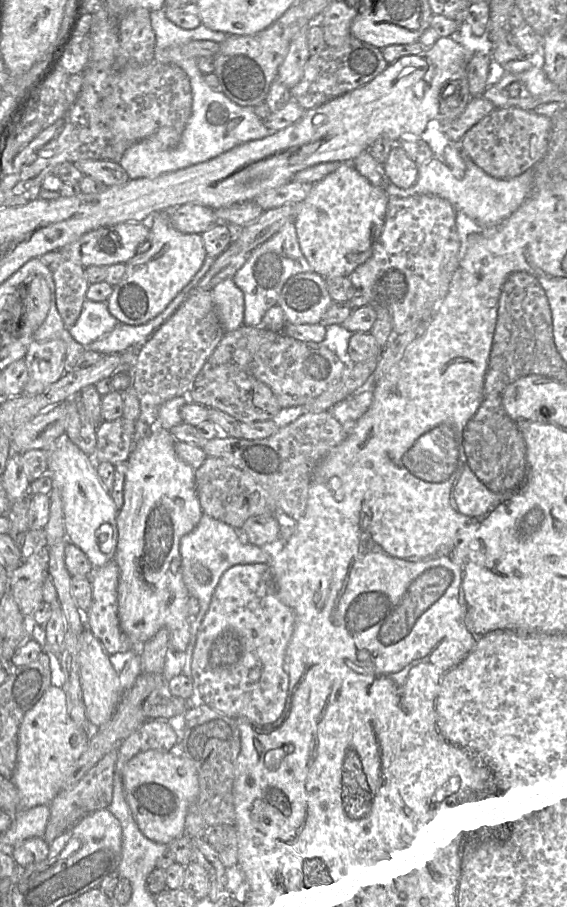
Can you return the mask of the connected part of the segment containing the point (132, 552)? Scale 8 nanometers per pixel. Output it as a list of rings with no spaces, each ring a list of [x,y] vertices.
[[[157,427],[138,443],[125,463],[124,503],[116,518],[118,542],[114,561],[119,568],[117,594],[120,626],[134,648],[140,648],[161,628],[167,628],[170,633],[169,647],[185,652],[191,636],[187,619],[187,603],[191,596],[182,576],[180,540],[197,526],[204,512],[197,494],[195,469],[177,456],[175,442],[170,430]]]

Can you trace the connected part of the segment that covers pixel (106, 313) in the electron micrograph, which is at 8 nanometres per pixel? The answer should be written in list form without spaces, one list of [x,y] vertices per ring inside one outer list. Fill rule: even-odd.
[[[85,299],[82,312],[69,331],[77,342],[87,347],[93,341],[112,331],[118,323],[117,318],[110,313],[107,302]],[[91,315],[97,315],[99,319],[91,320]]]

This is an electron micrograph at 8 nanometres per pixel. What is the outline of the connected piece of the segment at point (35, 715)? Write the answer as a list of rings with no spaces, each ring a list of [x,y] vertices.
[[[51,685],[40,700],[23,717],[18,731],[16,767],[12,781],[19,793],[18,810],[27,810],[38,805],[49,805],[62,791],[64,781],[88,746],[90,735],[97,731],[91,722],[88,731],[77,725],[70,717],[67,696],[62,687]]]

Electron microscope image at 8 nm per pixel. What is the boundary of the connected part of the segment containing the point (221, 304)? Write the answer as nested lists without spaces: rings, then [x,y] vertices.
[[[226,278],[211,290],[219,320],[226,332],[234,331],[244,323],[244,294],[233,278]]]

